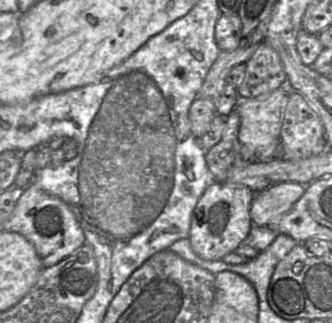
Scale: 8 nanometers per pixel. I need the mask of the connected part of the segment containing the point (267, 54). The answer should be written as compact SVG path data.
M261 42L246 62L243 82L237 88L243 98L255 98L287 86L286 73L278 53Z

